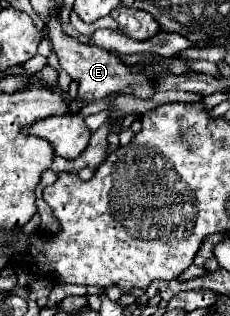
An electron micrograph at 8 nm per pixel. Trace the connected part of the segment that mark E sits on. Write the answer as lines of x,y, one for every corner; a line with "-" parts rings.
50,18
46,22
46,30
48,30
48,36
50,36
50,42
52,42
52,48
60,60
60,66
70,74
72,80
76,80
80,84
80,90
78,90
78,98
80,102
88,104
88,102
96,102
96,100
102,100
104,96
108,94
132,94
140,100
150,100
154,96
154,82
144,76
144,74
134,74
126,64
122,64
114,54
106,52
104,48
100,46
92,46
92,44
80,44
78,40
74,38
68,38
58,20
56,18

